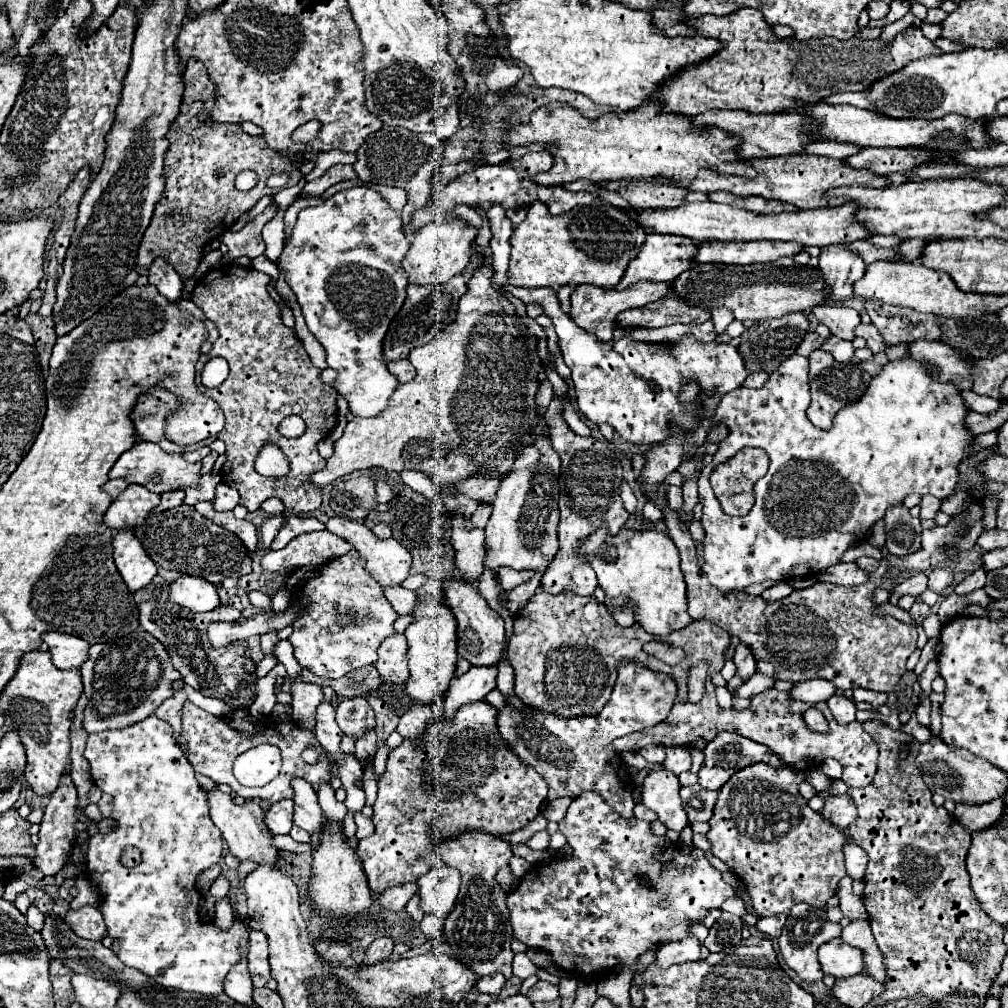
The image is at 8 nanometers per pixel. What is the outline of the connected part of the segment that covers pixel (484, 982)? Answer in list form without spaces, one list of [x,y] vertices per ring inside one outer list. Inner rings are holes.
[[[490,974],[490,976],[484,976],[476,982],[476,988],[484,994],[492,994],[492,996],[498,996],[502,986],[504,986],[506,978],[502,974]]]

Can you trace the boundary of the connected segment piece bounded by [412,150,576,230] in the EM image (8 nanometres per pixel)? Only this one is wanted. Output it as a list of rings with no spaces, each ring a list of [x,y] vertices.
[[[540,150],[540,152],[528,152],[524,154],[522,158],[516,158],[516,160],[508,160],[508,162],[502,162],[502,164],[496,165],[482,165],[480,168],[476,168],[474,172],[470,174],[464,174],[456,180],[452,180],[442,192],[432,192],[432,200],[426,208],[418,210],[412,218],[412,226],[414,230],[422,228],[426,222],[432,222],[436,218],[442,218],[444,214],[452,212],[456,204],[468,204],[468,206],[482,206],[484,210],[488,210],[490,204],[498,202],[502,204],[506,210],[518,210],[520,206],[528,206],[536,200],[542,200],[548,204],[550,208],[550,214],[562,214],[562,212],[568,212],[574,208],[574,192],[568,192],[564,190],[562,186],[540,186],[540,184],[534,184],[532,176],[538,174],[538,172],[544,172],[544,170],[550,170],[554,164],[554,156],[548,152],[548,150]]]

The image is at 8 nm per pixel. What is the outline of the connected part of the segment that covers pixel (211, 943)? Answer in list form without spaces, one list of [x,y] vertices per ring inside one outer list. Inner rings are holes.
[[[148,716],[146,720],[122,730],[90,734],[84,756],[90,762],[94,784],[114,798],[112,818],[118,820],[118,826],[112,832],[90,838],[86,854],[88,880],[102,894],[102,916],[108,936],[120,942],[118,958],[165,988],[200,992],[206,996],[220,994],[224,976],[248,950],[248,928],[242,920],[234,920],[232,928],[222,932],[212,922],[200,920],[200,892],[196,890],[196,876],[220,862],[222,834],[208,816],[206,798],[194,778],[194,768],[180,746],[172,740],[172,726],[156,716]],[[124,846],[136,846],[140,850],[142,862],[138,866],[126,868],[120,864],[118,856]]]

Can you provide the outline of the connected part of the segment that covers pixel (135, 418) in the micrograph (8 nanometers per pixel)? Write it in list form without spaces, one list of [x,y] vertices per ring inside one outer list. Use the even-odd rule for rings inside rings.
[[[154,388],[154,392],[140,396],[134,412],[132,412],[132,422],[136,426],[136,432],[140,440],[154,442],[162,450],[168,453],[182,454],[184,450],[195,450],[195,448],[209,446],[212,439],[206,439],[191,446],[178,446],[164,436],[164,422],[170,410],[178,404],[176,396],[172,392],[166,392],[162,388]]]

